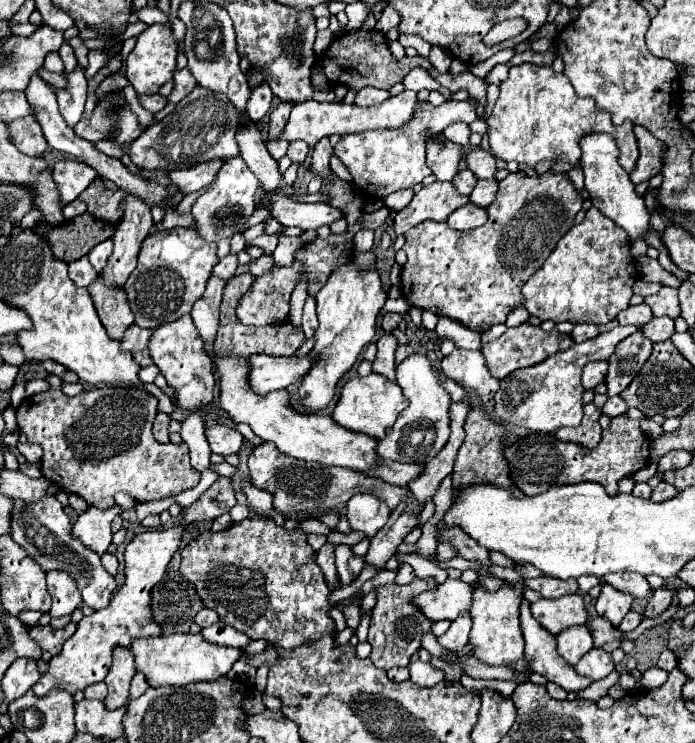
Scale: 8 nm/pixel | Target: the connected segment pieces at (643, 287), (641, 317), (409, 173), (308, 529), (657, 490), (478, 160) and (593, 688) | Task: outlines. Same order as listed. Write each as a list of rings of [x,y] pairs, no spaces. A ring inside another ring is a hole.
[[[635,280],[633,284],[633,292],[635,294],[641,294],[641,296],[649,296],[649,294],[657,294],[661,288],[661,284],[655,284],[655,282],[645,282],[645,280]]]
[[[645,302],[639,306],[629,306],[617,314],[619,324],[647,324],[651,318],[653,318],[653,312]]]
[[[447,100],[441,106],[433,106],[431,102],[417,102],[417,112],[413,114],[413,120],[409,120],[409,124],[403,124],[397,130],[367,130],[361,134],[345,134],[333,150],[349,170],[353,184],[367,198],[383,200],[391,192],[413,188],[431,174],[431,168],[425,162],[425,142],[429,136],[441,134],[453,122],[470,124],[475,120],[477,112],[469,102]]]
[[[305,518],[305,520],[299,520],[299,526],[297,526],[301,532],[305,534],[327,534],[331,532],[321,520],[317,518]]]
[[[659,482],[655,488],[653,488],[653,494],[651,494],[651,500],[653,502],[665,502],[665,500],[671,500],[677,496],[677,488],[673,488],[671,484],[667,482]]]
[[[471,150],[467,156],[465,156],[465,162],[467,162],[467,168],[477,176],[477,178],[483,178],[483,180],[495,180],[495,174],[497,174],[497,166],[495,166],[495,156],[487,150]]]
[[[613,670],[607,678],[603,678],[603,680],[599,680],[599,682],[593,682],[593,684],[589,684],[585,690],[581,690],[581,692],[579,692],[579,696],[581,696],[581,698],[589,698],[589,700],[597,702],[601,696],[605,696],[605,694],[607,694],[607,690],[609,690],[613,684],[617,684],[617,682],[619,682],[619,678],[621,678],[621,674],[619,674],[617,670]]]

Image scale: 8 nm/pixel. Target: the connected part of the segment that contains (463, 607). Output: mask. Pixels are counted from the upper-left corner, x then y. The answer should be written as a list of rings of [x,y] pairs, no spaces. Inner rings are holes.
[[[445,580],[431,592],[423,592],[415,598],[415,604],[421,612],[437,622],[437,620],[455,620],[457,616],[471,610],[473,604],[473,584],[465,584],[463,580]]]

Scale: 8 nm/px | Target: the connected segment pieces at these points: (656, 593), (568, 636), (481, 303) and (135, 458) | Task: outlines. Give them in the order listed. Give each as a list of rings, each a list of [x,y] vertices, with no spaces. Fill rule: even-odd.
[[[665,586],[653,590],[653,598],[649,600],[649,610],[645,610],[645,616],[647,616],[647,618],[655,618],[655,616],[659,616],[661,612],[665,612],[665,610],[669,608],[673,596],[675,596],[675,592],[669,590],[669,588],[665,588]]]
[[[581,624],[577,628],[567,628],[565,632],[557,634],[557,646],[559,646],[559,654],[571,666],[575,666],[579,658],[593,648],[593,638],[587,624]]]
[[[545,172],[541,176],[509,174],[499,182],[495,202],[487,208],[487,222],[475,230],[459,232],[451,230],[445,222],[425,222],[405,232],[407,262],[401,268],[403,296],[411,306],[429,310],[437,316],[457,320],[469,330],[483,332],[493,324],[503,324],[513,306],[523,304],[521,288],[529,276],[543,266],[547,256],[553,252],[557,240],[573,226],[575,214],[581,210],[583,198],[575,190],[567,174]]]
[[[47,374],[45,380],[49,382],[49,390],[23,400],[23,404],[17,408],[17,424],[19,432],[27,436],[27,442],[39,444],[43,448],[45,454],[41,458],[41,472],[49,482],[69,494],[81,496],[89,506],[99,510],[113,508],[113,496],[117,492],[127,492],[137,502],[151,502],[177,496],[179,492],[199,484],[199,472],[189,464],[189,448],[185,444],[159,444],[151,434],[157,398],[145,390],[129,386],[103,386],[69,398],[61,390],[63,380],[59,376]]]

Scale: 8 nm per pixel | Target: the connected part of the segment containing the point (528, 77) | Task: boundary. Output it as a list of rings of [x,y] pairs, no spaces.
[[[521,64],[509,68],[509,78],[501,82],[501,94],[493,106],[491,116],[487,116],[489,124],[489,144],[497,158],[505,162],[527,164],[535,168],[539,162],[567,162],[579,166],[581,162],[581,138],[589,134],[611,134],[619,148],[619,164],[633,172],[639,150],[637,140],[633,136],[633,124],[623,122],[615,126],[607,112],[595,108],[591,98],[579,98],[571,86],[571,82],[563,74],[555,74],[549,66]]]

